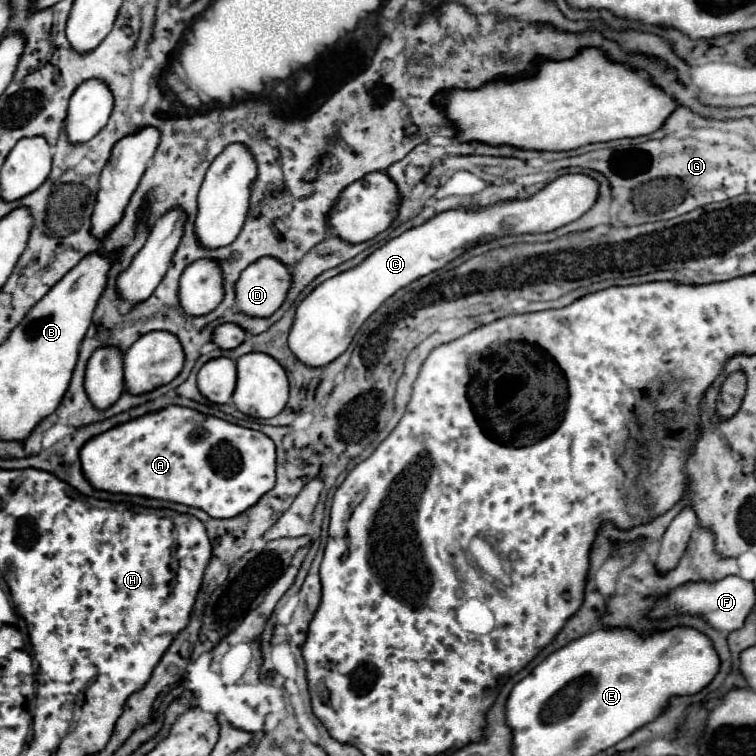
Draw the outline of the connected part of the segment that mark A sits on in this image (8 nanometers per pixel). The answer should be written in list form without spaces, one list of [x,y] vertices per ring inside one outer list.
[[[168,406],[160,412],[152,412],[152,414],[146,414],[142,418],[136,418],[136,420],[130,420],[126,424],[120,424],[112,430],[108,430],[106,434],[100,434],[90,439],[80,450],[80,461],[82,463],[82,470],[85,478],[90,478],[92,486],[96,490],[108,490],[108,492],[124,492],[124,494],[138,494],[138,496],[146,496],[146,498],[158,498],[158,500],[170,500],[170,502],[180,502],[180,504],[186,504],[186,506],[194,506],[194,508],[200,508],[204,510],[208,516],[212,518],[234,518],[242,512],[246,512],[250,506],[254,506],[266,492],[270,492],[276,484],[276,446],[274,442],[258,432],[258,430],[250,430],[250,428],[242,428],[242,426],[236,426],[236,424],[230,424],[230,422],[224,422],[220,418],[214,418],[214,416],[206,416],[198,410],[192,410],[192,408],[182,408],[182,406]]]

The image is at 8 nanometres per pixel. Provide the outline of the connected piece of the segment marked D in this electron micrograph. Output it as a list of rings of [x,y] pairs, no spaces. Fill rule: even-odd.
[[[276,258],[252,262],[236,282],[236,308],[252,318],[268,318],[280,308],[292,276]]]

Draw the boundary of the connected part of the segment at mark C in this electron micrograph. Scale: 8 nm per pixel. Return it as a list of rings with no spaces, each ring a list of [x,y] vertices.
[[[564,174],[546,184],[536,194],[522,200],[504,200],[478,210],[440,212],[428,222],[410,228],[398,238],[386,242],[360,266],[316,286],[296,308],[294,322],[288,334],[288,346],[304,366],[322,368],[336,360],[342,352],[346,352],[354,334],[366,322],[366,318],[400,288],[434,270],[444,268],[476,244],[484,244],[502,236],[552,232],[564,224],[570,224],[578,220],[586,210],[590,210],[596,198],[596,180],[586,174]]]

